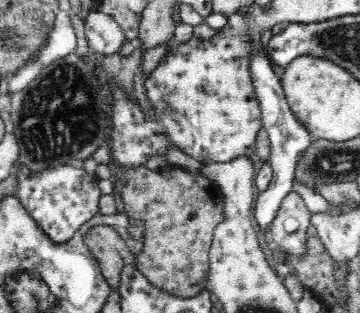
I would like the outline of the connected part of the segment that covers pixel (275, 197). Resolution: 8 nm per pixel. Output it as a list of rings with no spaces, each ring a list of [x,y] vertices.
[[[264,51],[253,57],[251,61],[251,78],[257,90],[257,98],[261,104],[262,127],[268,133],[270,139],[270,158],[268,163],[273,170],[273,179],[265,191],[260,192],[255,199],[254,217],[255,223],[263,233],[269,233],[274,225],[277,211],[283,203],[283,199],[293,191],[293,181],[296,180],[295,168],[296,160],[300,153],[308,148],[308,145],[314,140],[314,135],[307,131],[299,120],[293,115],[289,104],[284,96],[280,79],[275,76],[273,65]]]

